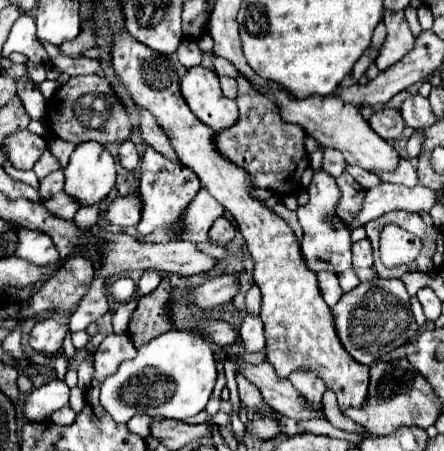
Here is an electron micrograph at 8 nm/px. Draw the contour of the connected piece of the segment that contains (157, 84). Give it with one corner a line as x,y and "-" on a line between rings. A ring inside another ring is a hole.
119,35
111,55
115,73
121,77
123,85
127,85
133,101
155,115
157,123
161,123
169,133
181,163
191,167
201,179
201,185
235,217
255,263
253,279
263,295
261,319
265,321
265,353
277,375
289,379
293,371
313,371
323,379
327,389
337,395
341,413
349,407
363,407
369,389
369,365
357,363
341,345
333,313
323,301
315,273
307,267
305,257
301,255
301,245
295,233
279,215
251,197
247,173
237,165
231,165
217,147
213,147
213,129
201,123
183,101
179,77
165,55
145,47
131,35

